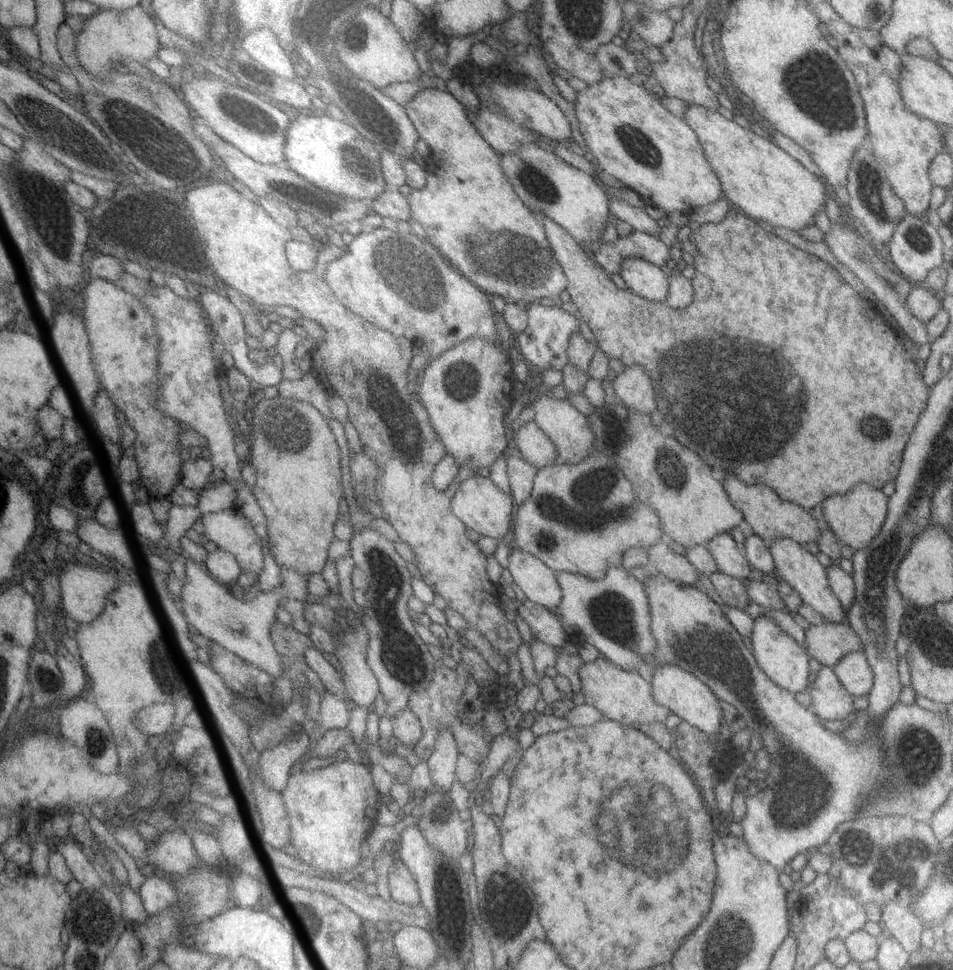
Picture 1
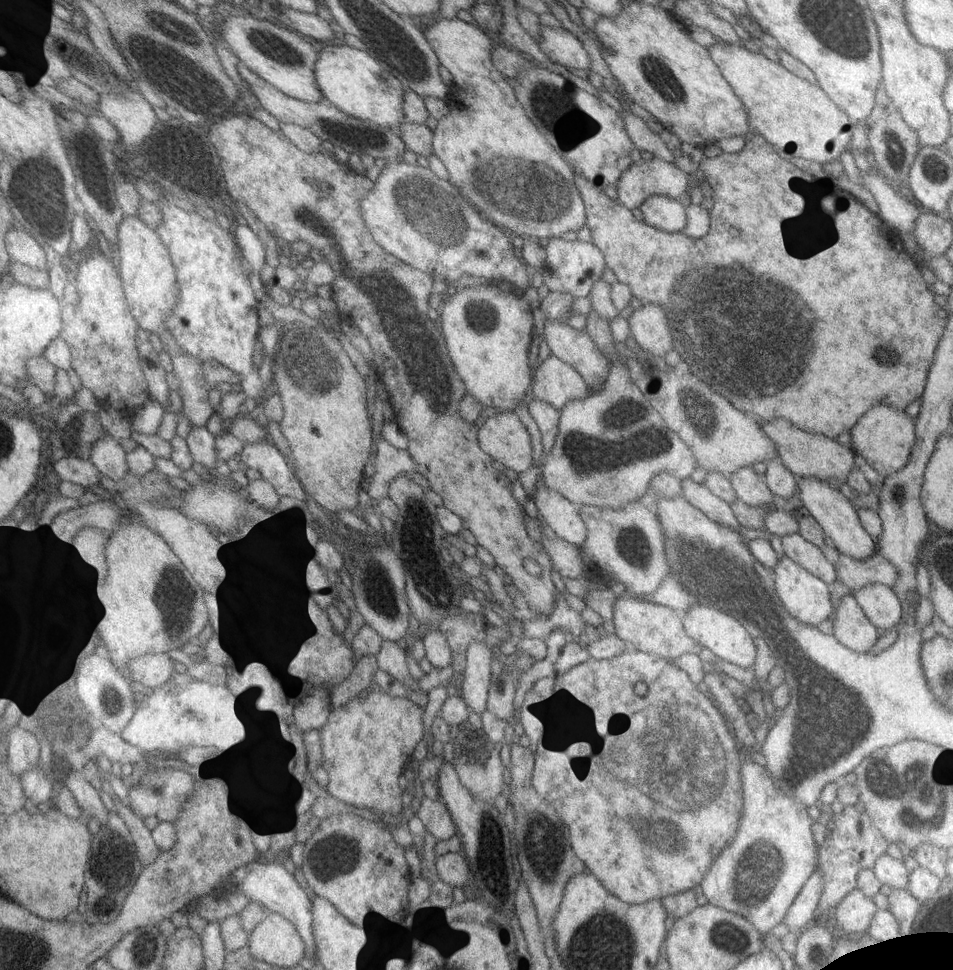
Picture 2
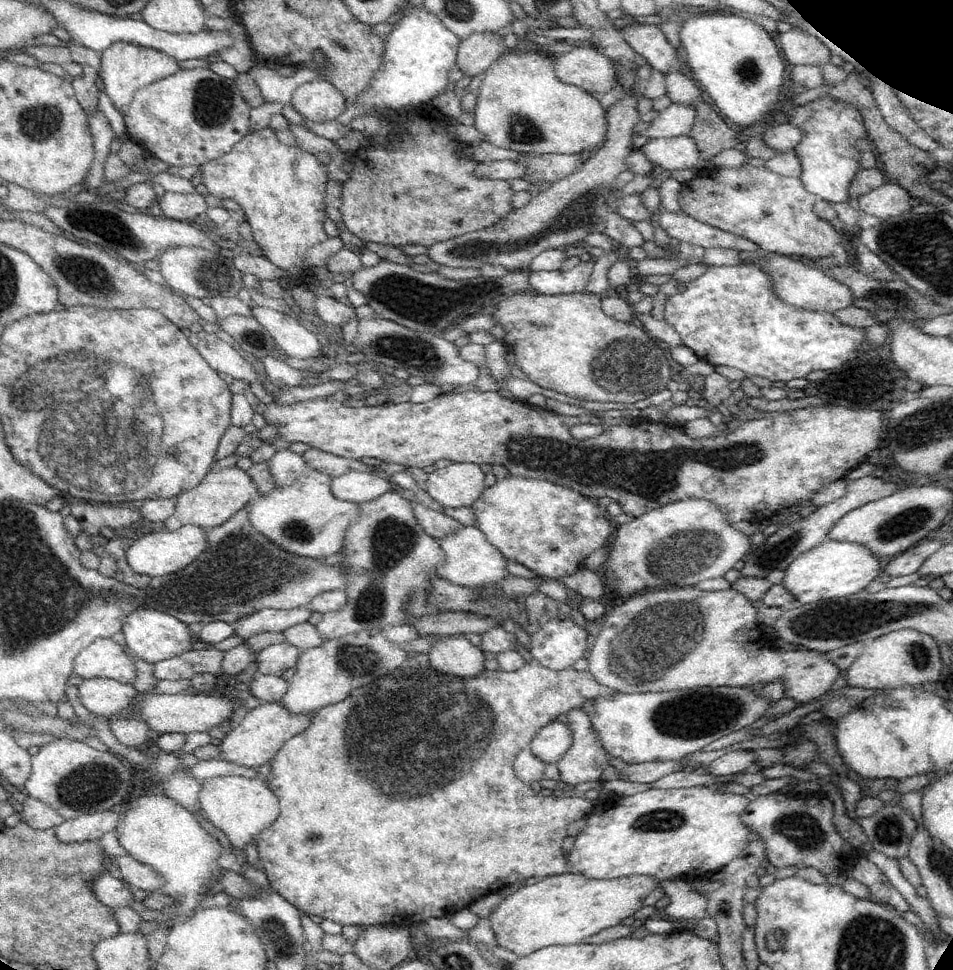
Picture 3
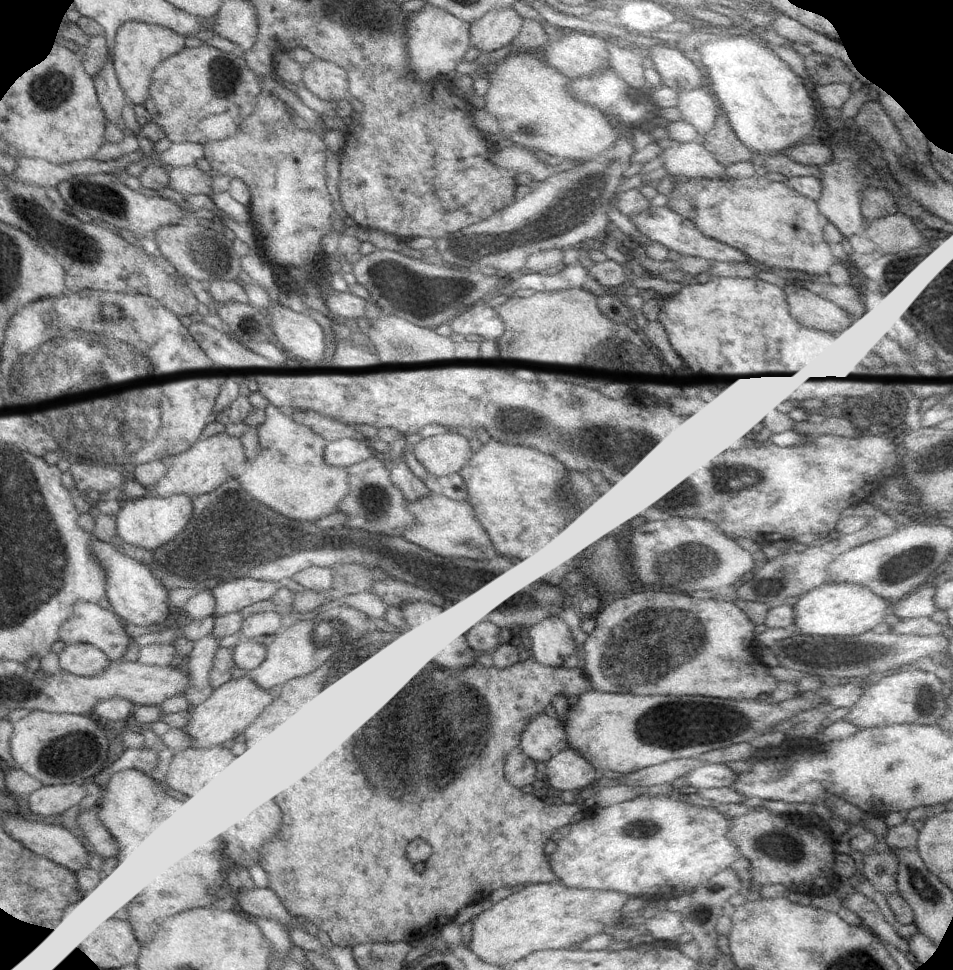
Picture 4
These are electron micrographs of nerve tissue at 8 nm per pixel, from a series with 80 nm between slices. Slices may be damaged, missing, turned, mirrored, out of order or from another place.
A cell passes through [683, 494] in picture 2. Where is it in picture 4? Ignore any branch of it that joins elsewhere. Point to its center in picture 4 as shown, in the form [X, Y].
[233, 595]

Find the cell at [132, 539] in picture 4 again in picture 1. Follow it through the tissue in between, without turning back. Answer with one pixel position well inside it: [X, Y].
[681, 692]

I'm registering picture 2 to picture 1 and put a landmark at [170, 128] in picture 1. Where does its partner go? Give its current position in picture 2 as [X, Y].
[193, 64]

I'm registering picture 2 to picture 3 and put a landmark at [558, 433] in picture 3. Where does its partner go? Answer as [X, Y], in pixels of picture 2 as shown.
[405, 384]

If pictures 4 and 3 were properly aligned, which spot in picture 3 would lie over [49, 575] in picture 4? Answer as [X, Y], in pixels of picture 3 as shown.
[57, 609]

